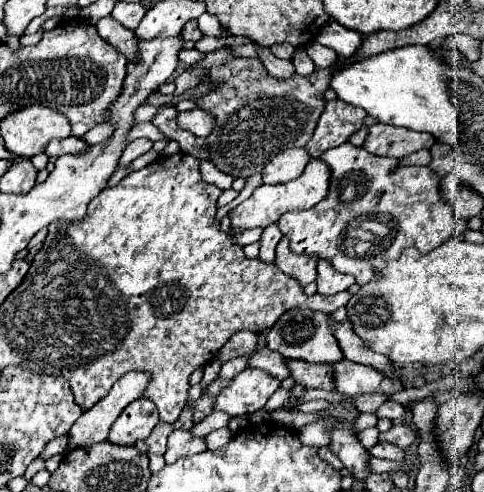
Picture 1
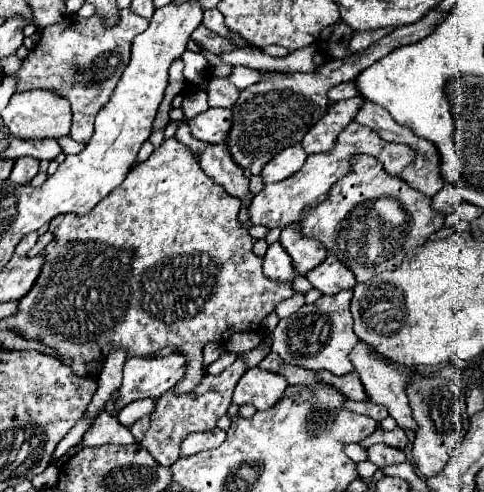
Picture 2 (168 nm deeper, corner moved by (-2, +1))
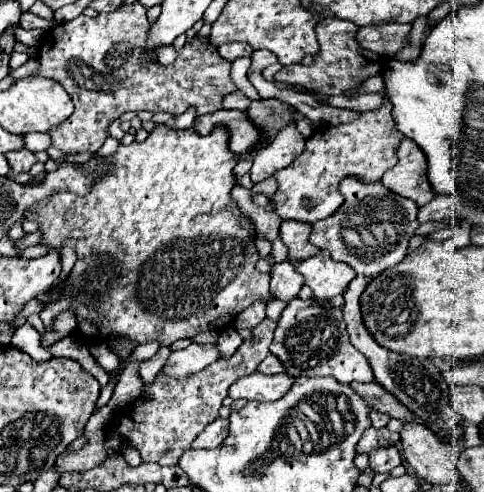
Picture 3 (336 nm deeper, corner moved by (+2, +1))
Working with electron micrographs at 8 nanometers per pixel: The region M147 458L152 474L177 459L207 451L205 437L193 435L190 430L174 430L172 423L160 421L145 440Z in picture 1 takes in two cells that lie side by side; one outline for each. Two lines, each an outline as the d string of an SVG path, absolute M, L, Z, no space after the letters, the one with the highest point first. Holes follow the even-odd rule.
M160 421L158 425L155 425L155 428L145 440L145 445L147 445L146 455L149 459L152 474L163 469L163 466L166 464L164 456L165 452L167 452L168 437L172 431L174 431L172 423Z
M174 430L168 437L164 461L166 464L172 464L179 458L203 453L207 450L205 437L195 436L190 430Z

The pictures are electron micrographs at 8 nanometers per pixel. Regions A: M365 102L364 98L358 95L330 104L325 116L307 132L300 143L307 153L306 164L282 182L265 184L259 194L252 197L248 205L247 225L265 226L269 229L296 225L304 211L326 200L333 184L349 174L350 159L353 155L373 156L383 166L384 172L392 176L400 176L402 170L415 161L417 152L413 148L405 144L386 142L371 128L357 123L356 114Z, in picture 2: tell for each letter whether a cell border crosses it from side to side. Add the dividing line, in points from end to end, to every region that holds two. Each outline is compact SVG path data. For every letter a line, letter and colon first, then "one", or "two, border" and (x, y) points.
A: two, border (355, 121), (351, 121), (344, 128), (336, 138), (333, 147), (327, 151), (307, 155)

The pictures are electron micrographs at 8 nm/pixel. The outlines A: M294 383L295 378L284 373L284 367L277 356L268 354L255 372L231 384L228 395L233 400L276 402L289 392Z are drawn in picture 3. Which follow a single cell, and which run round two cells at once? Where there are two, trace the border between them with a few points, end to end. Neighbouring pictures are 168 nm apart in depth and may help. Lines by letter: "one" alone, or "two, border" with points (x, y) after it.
A: two, border (256, 371), (267, 374), (283, 373)

